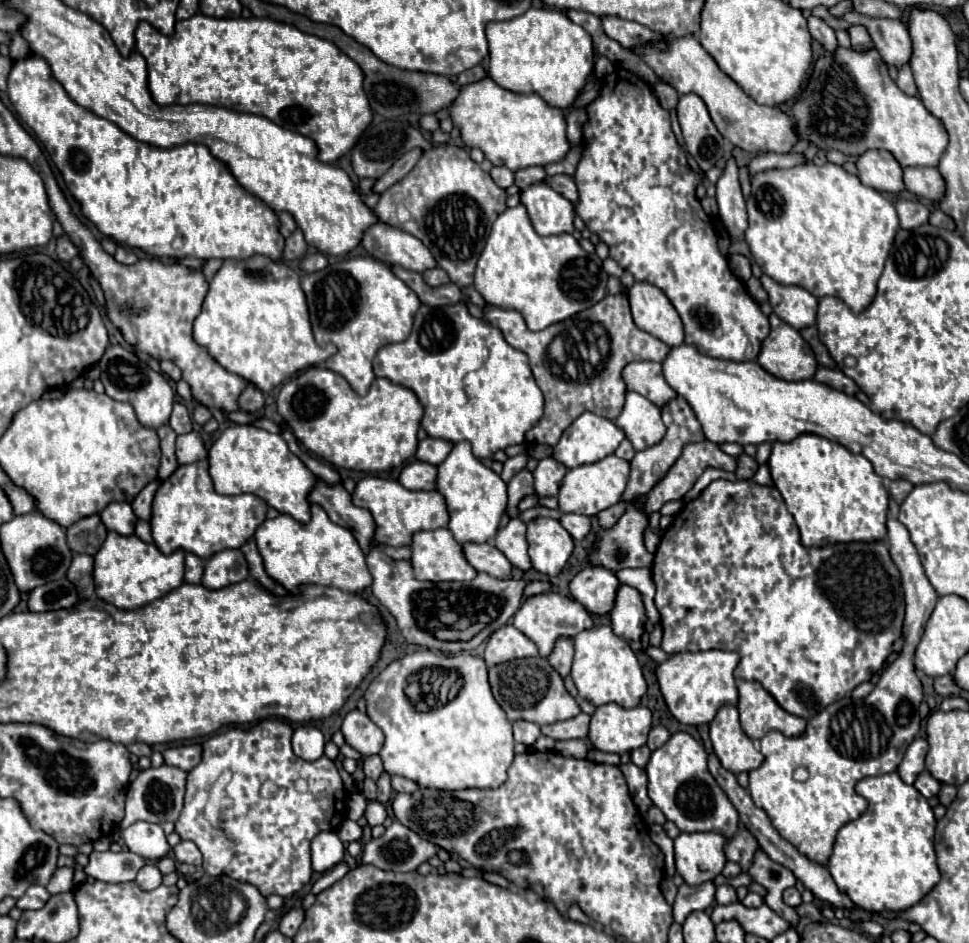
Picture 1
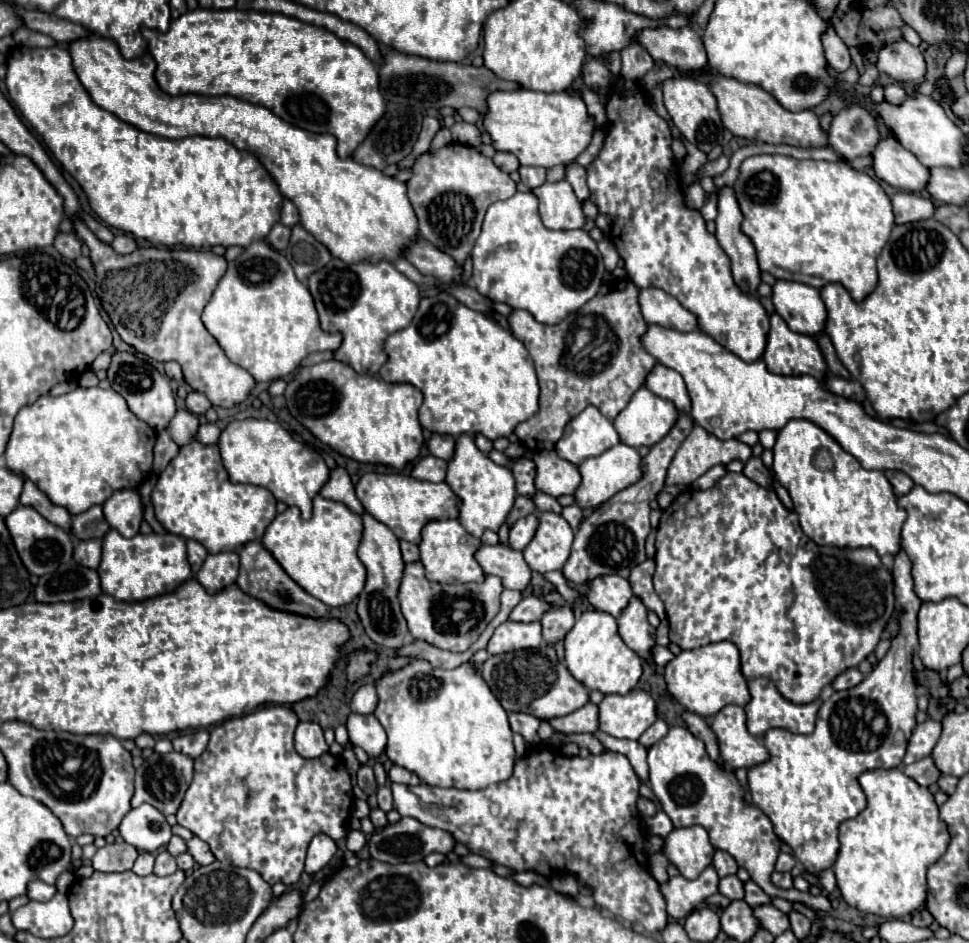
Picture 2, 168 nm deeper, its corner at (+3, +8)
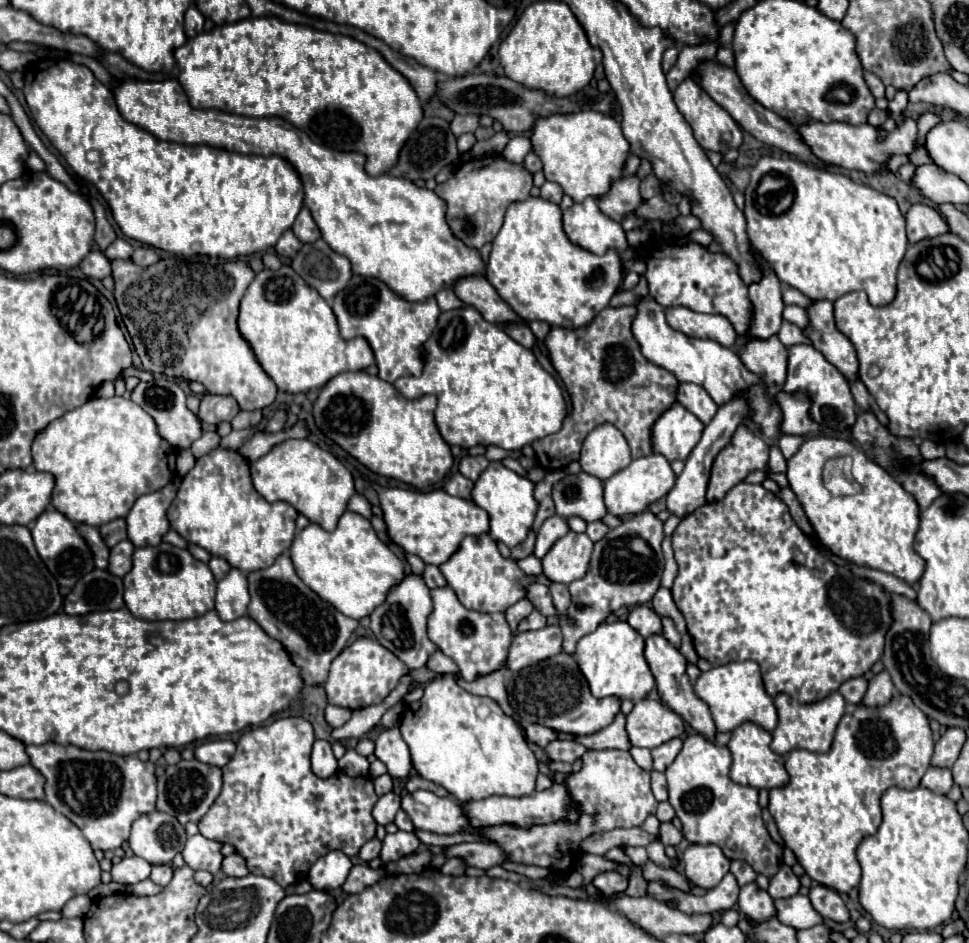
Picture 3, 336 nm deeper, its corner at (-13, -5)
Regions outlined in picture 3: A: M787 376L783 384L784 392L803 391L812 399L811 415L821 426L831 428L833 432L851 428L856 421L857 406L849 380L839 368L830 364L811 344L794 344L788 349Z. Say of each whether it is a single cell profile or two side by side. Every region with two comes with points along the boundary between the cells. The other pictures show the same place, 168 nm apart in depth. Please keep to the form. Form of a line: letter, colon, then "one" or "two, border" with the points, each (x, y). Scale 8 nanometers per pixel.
A: one

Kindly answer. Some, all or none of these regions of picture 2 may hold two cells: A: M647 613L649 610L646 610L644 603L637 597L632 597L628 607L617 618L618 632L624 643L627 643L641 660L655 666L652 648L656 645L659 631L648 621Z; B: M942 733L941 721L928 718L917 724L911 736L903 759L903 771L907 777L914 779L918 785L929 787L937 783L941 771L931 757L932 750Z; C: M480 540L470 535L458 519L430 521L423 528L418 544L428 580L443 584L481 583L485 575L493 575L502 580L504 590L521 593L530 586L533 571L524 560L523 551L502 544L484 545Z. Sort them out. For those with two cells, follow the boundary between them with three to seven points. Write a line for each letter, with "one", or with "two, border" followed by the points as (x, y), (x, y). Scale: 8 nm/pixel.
A: one
B: two, border (930, 756), (924, 756), (903, 766)
C: two, border (482, 544), (474, 554), (474, 558), (485, 574)

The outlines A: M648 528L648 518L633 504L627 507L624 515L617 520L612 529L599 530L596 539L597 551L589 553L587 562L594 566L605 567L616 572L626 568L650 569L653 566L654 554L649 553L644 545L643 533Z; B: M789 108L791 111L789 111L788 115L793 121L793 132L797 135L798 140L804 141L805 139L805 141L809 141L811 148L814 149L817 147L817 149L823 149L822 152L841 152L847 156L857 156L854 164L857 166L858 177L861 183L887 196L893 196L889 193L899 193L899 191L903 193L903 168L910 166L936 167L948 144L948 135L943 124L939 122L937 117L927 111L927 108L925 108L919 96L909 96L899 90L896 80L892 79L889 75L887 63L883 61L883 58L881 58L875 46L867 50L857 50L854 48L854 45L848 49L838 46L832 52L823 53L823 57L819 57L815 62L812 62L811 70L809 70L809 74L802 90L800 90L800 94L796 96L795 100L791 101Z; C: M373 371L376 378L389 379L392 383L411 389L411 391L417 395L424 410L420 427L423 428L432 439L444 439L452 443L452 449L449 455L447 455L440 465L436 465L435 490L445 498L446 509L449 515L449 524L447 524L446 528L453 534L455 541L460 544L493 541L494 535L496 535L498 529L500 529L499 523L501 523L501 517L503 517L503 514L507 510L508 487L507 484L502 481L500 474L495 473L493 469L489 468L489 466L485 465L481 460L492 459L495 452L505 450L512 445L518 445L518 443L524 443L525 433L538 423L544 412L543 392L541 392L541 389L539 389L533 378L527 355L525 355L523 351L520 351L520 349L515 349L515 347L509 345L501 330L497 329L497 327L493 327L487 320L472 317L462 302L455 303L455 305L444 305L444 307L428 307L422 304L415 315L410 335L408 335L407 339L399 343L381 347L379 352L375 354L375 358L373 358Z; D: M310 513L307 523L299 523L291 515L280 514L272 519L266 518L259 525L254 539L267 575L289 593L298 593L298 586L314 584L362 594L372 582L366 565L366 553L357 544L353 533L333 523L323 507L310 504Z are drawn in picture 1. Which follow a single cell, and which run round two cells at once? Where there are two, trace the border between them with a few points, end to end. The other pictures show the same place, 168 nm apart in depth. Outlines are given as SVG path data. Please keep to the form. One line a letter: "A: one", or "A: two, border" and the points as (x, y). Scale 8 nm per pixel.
A: one
B: two, border (857, 156), (870, 148), (887, 150), (902, 168)
C: two, border (452, 444), (459, 440), (466, 440), (471, 446), (471, 451), (480, 460)
D: one

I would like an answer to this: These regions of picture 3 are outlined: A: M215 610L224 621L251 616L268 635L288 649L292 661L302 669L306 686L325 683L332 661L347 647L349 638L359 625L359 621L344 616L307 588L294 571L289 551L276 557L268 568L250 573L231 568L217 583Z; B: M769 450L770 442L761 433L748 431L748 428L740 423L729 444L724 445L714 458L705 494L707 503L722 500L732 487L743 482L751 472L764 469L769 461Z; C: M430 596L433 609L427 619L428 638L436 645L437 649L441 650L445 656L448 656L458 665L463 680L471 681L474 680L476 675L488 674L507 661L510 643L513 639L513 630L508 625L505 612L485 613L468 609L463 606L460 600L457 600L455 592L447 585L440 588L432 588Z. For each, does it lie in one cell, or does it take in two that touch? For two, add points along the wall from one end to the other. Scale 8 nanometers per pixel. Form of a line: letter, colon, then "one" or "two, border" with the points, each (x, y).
A: two, border (247, 573), (249, 594), (246, 608), (247, 614)
B: one
C: one

